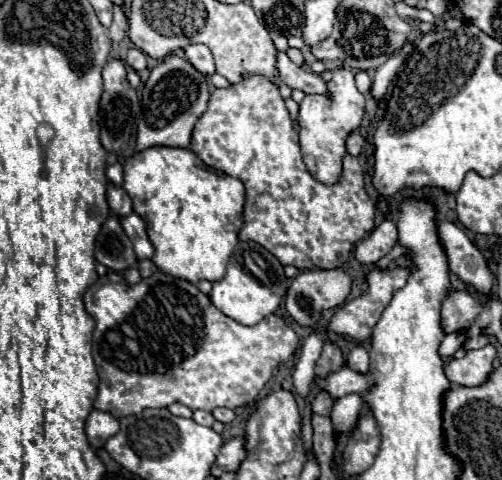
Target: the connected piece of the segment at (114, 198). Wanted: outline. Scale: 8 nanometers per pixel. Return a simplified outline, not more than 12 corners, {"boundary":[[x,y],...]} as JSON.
{"boundary":[[107,183],[107,203],[117,217],[129,215],[131,199],[123,187]]}

